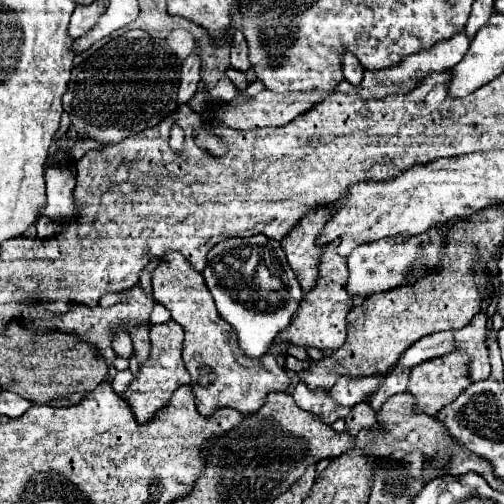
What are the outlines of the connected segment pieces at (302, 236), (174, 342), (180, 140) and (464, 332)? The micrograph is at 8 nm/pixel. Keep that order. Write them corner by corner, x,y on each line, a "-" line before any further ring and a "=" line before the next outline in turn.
330,207
314,209
314,213
306,217
306,221
298,225
298,229
294,229
294,233
288,233
280,241
286,253
286,261
296,273
296,279
304,293
308,293
314,287
314,281
318,279
316,271
318,271
318,257
322,247
316,245
316,237
318,231
322,231
322,225
326,223
328,215
330,215
=
168,321
162,325
150,325
150,355
140,365
138,373
132,377
128,389
122,393
124,401
130,405
138,423
148,423
160,409
170,403
172,393
180,385
190,385
190,373
182,361
182,341
184,331
176,321
=
172,125
172,131
170,131
170,149
176,155
180,155
182,149
184,149
184,131
178,125
=
478,313
478,317
474,317
474,321
470,321
470,325
466,325
466,329
458,329
454,331
456,335
456,349
464,351
472,357
472,381
482,381
488,379
490,375
490,359
488,359
488,347
486,347
486,325
488,319
484,313

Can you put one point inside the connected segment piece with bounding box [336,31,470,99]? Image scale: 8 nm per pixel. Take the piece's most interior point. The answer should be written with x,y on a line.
405,76

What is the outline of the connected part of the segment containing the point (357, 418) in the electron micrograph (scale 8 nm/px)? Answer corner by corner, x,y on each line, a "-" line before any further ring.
360,403
360,405
356,405
352,411
350,411
350,415
346,417
346,433
348,435
358,435
358,431
360,429
370,429
370,427
374,427
376,425
376,415
374,415
374,411
370,409
370,405
368,403

